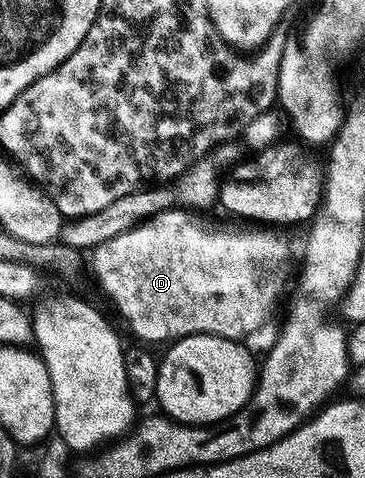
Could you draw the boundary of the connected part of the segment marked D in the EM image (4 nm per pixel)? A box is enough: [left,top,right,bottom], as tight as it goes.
[93,209,286,344]

